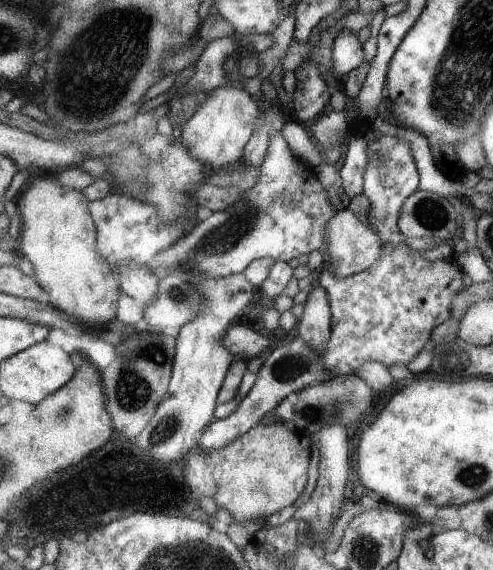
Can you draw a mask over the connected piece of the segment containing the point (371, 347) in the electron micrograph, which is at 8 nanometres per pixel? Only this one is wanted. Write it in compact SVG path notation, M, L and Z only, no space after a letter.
M378 133L373 134L374 141L374 157L370 162L370 167L366 171L365 175L365 186L364 186L364 195L370 201L370 209L364 216L364 219L370 224L373 230L377 232L378 238L382 242L384 246L384 250L381 252L379 259L375 262L375 265L372 265L369 269L365 271L359 272L358 274L349 276L349 277L341 277L336 274L334 270L334 265L331 263L331 259L327 258L320 268L318 281L321 286L326 287L327 291L330 293L331 307L334 313L334 319L332 322L332 330L331 330L331 339L330 342L327 343L324 352L320 352L316 350L306 339L303 339L303 336L298 335L298 331L296 330L293 333L293 337L290 338L287 342L281 343L280 345L276 345L272 351L265 358L263 364L261 365L259 371L255 373L257 378L255 380L254 386L250 389L249 393L246 395L245 399L241 401L238 405L237 409L227 418L221 420L215 420L207 429L206 432L202 435L202 439L199 447L204 452L210 452L213 450L222 450L225 447L230 446L231 443L237 441L242 435L245 435L247 432L250 432L255 426L257 426L262 418L264 418L268 413L274 411L275 407L279 407L279 403L281 401L285 401L291 393L299 393L301 390L304 390L306 387L311 387L315 384L327 382L332 378L336 378L337 376L351 376L355 375L355 373L362 367L365 366L367 362L381 362L385 365L391 367L392 365L409 365L421 351L423 351L423 347L427 345L427 341L431 339L431 335L433 335L433 329L437 327L437 325L441 325L441 323L445 323L447 319L451 319L452 317L452 306L454 305L455 298L458 297L459 294L465 290L465 283L463 283L463 279L465 279L464 269L457 263L456 259L452 258L451 260L430 260L423 252L416 250L409 242L408 237L402 232L402 229L399 225L399 220L402 217L402 207L406 202L406 199L413 195L417 190L420 189L420 173L418 170L418 164L415 163L414 155L412 154L412 149L410 145L403 141L402 139L395 138L394 136L389 136L387 134Z

